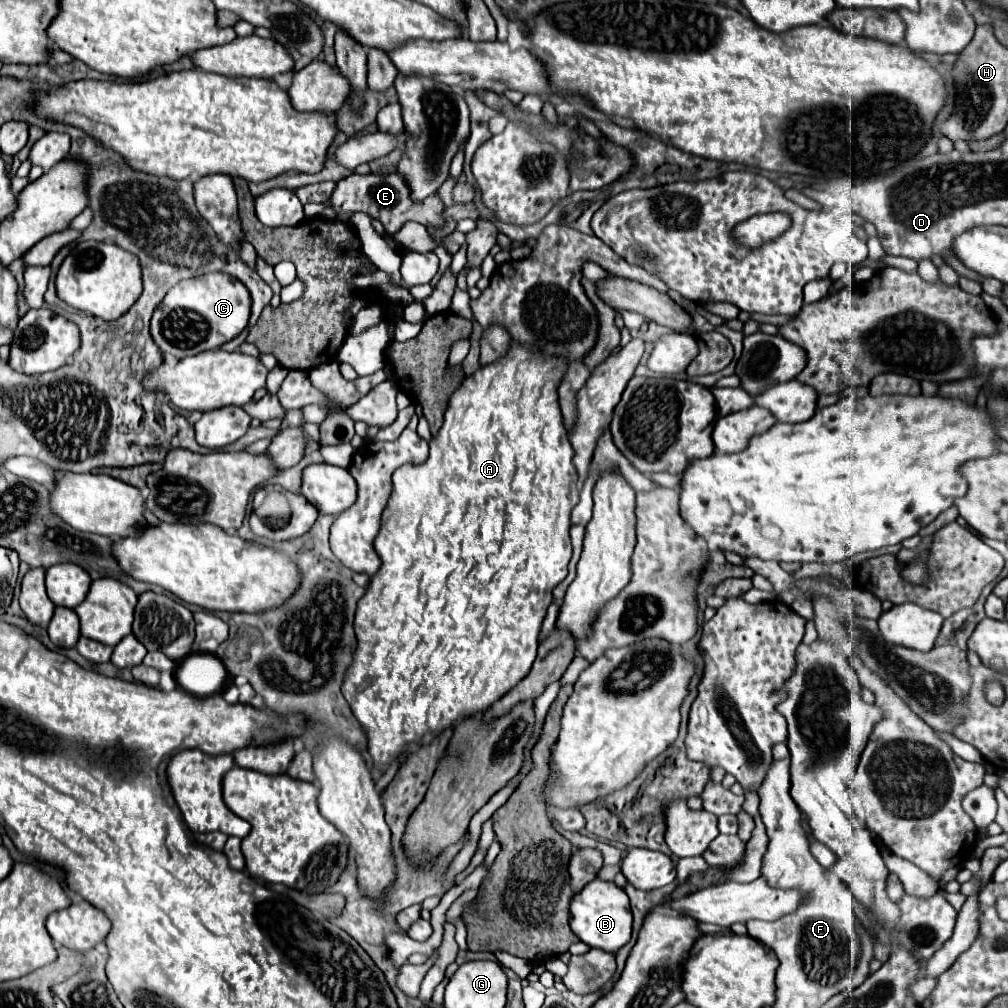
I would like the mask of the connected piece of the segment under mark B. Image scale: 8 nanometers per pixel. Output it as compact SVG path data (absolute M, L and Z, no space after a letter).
M594 878L582 892L574 894L570 902L570 926L572 932L590 948L600 948L606 952L618 952L628 940L632 932L632 912L628 896L622 888L618 888L614 882L604 882L600 878Z

